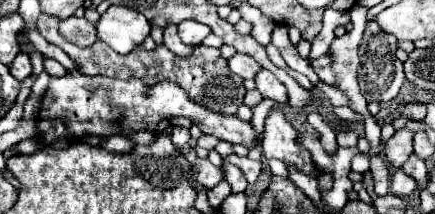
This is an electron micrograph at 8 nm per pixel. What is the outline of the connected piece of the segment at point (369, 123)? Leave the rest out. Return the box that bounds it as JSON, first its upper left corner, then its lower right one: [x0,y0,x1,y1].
[364,117,382,147]

